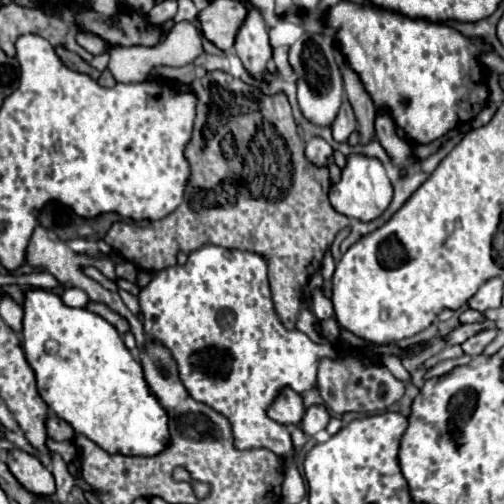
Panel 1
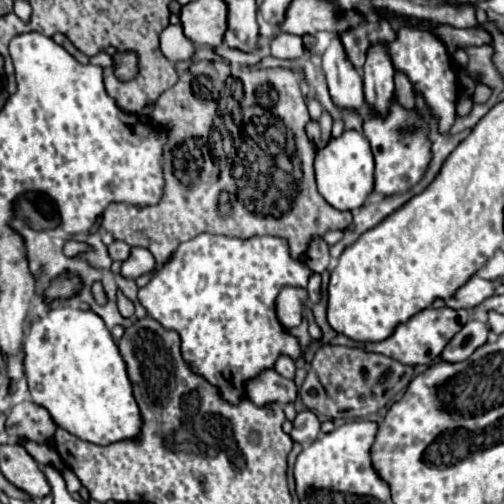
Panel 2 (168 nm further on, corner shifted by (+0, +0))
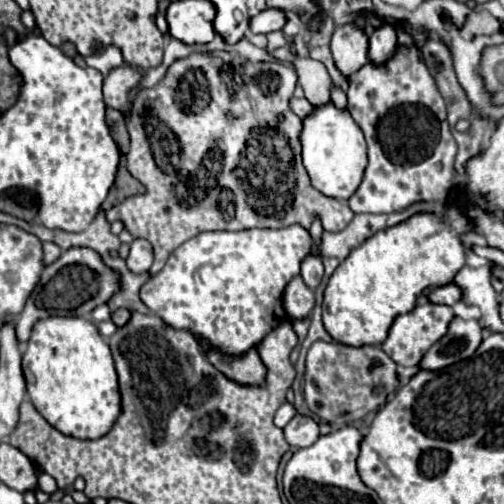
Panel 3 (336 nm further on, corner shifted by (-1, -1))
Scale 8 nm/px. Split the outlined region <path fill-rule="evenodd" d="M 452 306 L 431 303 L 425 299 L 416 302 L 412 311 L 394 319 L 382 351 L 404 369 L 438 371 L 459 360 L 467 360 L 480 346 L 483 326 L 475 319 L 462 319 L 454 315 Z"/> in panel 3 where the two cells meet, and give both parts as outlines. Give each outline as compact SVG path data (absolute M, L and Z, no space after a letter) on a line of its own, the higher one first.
M425 299L416 302L412 311L400 314L394 319L387 339L381 345L382 351L385 351L394 363L401 365L404 369L417 368L426 351L429 351L430 347L438 342L438 339L446 335L454 314L452 306L431 303Z
M454 316L446 335L426 351L416 369L438 371L459 360L467 360L483 340L482 330L480 321Z

